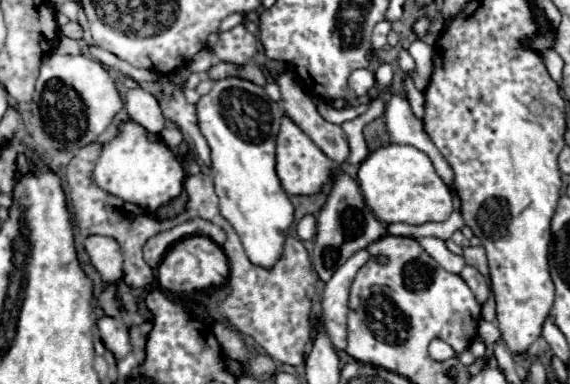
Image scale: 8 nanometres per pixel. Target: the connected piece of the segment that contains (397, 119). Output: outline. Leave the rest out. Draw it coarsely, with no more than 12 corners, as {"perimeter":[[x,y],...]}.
{"perimeter":[[403,95],[387,103],[385,123],[393,143],[411,145],[433,161],[453,189],[453,169],[413,115]]}

